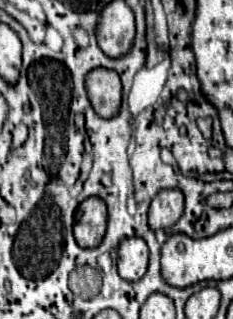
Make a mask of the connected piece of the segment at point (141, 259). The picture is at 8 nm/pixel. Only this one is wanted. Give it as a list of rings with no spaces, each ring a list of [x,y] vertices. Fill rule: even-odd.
[[[127,237],[119,243],[117,267],[123,279],[139,281],[147,271],[147,261],[149,261],[149,249],[143,239]]]

